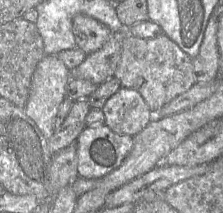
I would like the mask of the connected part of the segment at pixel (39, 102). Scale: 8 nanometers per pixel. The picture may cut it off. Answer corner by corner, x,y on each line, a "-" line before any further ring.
46,55
37,65
31,83
31,89
24,112
38,126
47,140
54,134
54,119
58,109
65,99
66,87
71,78
72,71
57,57

